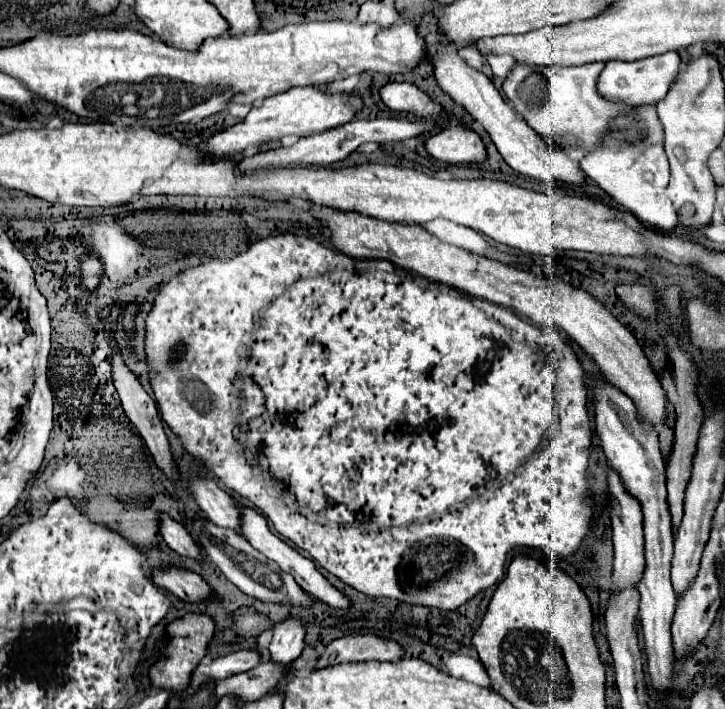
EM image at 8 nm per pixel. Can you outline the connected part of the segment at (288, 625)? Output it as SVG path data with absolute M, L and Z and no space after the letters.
M297 616L285 618L273 626L273 640L271 640L271 658L279 666L287 666L293 662L305 646L305 622Z

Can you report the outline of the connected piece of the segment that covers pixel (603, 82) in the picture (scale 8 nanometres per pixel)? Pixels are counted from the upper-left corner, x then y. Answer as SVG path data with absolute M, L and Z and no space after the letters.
M665 52L661 56L651 56L651 58L635 60L635 62L611 60L605 64L599 76L599 92L607 96L609 100L617 100L617 102L633 104L633 106L653 106L665 98L669 84L677 78L679 64L681 64L679 52Z

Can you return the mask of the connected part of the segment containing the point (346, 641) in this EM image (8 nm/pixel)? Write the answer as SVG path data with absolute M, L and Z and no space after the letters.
M349 634L333 640L319 656L315 668L335 666L339 662L365 662L365 660L399 660L405 654L403 646L395 640L377 634Z

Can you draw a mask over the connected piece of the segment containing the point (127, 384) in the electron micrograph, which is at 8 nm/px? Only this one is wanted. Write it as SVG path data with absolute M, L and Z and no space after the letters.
M113 342L113 348L115 348L115 358L113 358L113 380L115 380L115 388L117 388L117 392L119 392L123 410L125 410L125 414L127 414L127 418L133 422L133 426L137 428L137 432L141 434L141 438L145 440L145 444L147 444L147 448L151 450L151 454L153 454L157 466L165 472L165 476L175 478L173 458L171 458L171 452L169 452L169 442L167 442L167 436L165 436L165 430L163 430L163 424L161 424L161 418L159 418L155 400L141 388L141 384L137 382L137 378L135 378L135 376L129 372L129 368L123 364L123 360L121 360L121 356L119 356L119 348L117 348L115 342Z

